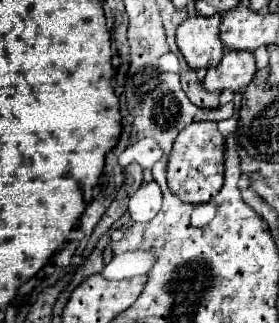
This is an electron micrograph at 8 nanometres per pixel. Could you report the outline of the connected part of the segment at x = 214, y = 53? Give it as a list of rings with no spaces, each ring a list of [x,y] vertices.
[[[192,16],[176,30],[176,44],[186,58],[190,70],[210,68],[224,56],[222,42],[218,42],[220,16]]]

